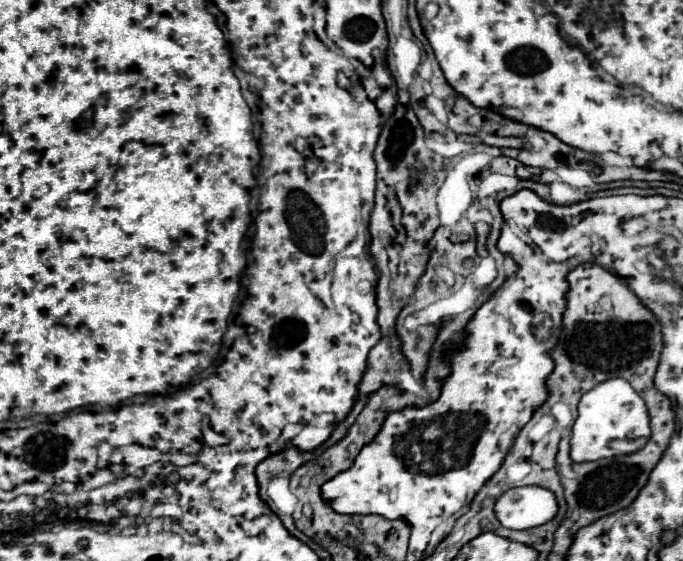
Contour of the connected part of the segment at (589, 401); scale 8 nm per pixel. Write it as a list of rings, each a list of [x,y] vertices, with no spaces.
[[[610,378],[586,392],[578,404],[578,416],[572,426],[570,458],[576,464],[632,454],[640,450],[650,438],[648,410],[644,400],[632,390],[624,378]]]

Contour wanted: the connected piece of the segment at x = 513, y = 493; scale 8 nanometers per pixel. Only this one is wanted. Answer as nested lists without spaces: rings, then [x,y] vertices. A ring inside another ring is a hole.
[[[522,486],[506,490],[494,504],[494,514],[504,528],[528,530],[540,526],[556,514],[558,504],[550,490],[540,486]]]

